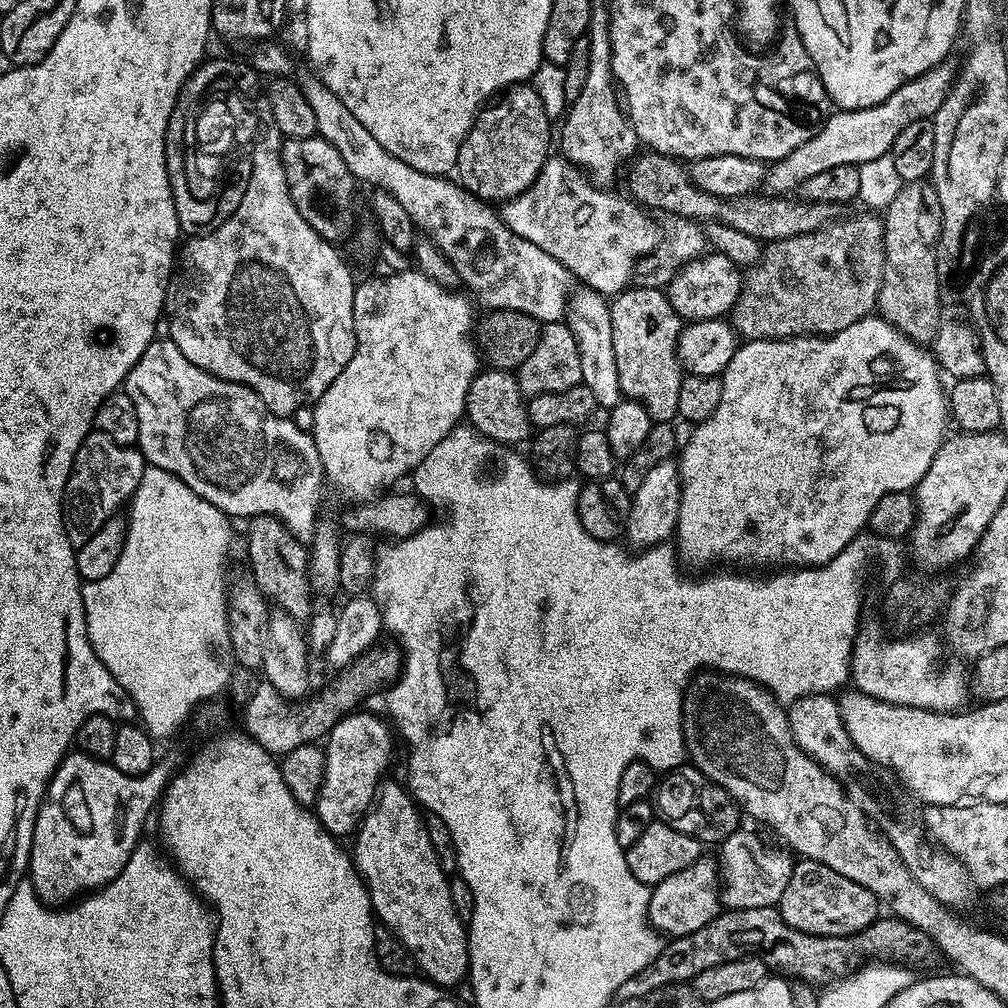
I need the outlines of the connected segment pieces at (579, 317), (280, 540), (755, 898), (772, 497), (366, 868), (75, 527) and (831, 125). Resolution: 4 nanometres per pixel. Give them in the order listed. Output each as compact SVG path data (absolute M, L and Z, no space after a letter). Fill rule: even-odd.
M577 287L568 298L566 323L578 342L578 359L582 362L582 382L594 393L596 403L601 409L607 410L618 406L622 393L618 386L618 362L614 359L609 301L602 293L592 288Z
M254 516L248 524L248 564L252 567L250 578L279 611L297 622L307 621L314 611L314 589L308 581L309 549L278 518ZM276 603L276 604L275 604Z
M745 828L730 833L718 850L722 879L721 905L725 909L762 909L779 905L795 864L795 859L789 851L782 849L783 851L768 852L767 846Z
M873 314L873 315L871 315L871 316L864 316L864 317L863 317L863 318L862 318L862 319L861 319L861 320L859 320L859 321L858 321L858 322L854 322L854 326L846 326L846 330L842 330L842 331L841 331L841 332L835 332L835 333L834 333L834 335L833 335L833 336L795 336L795 337L794 337L794 338L793 338L793 339L792 339L792 340L749 340L749 341L747 341L747 342L744 342L744 343L741 343L741 344L740 344L740 345L739 345L739 347L737 347L737 349L736 349L736 353L735 353L735 354L734 354L734 358L730 358L730 366L729 366L729 367L728 367L728 369L727 369L727 370L726 370L726 371L725 371L725 372L723 372L723 373L722 373L722 379L723 379L723 381L724 381L724 385L723 385L723 386L722 386L722 402L718 402L718 410L714 410L714 414L710 414L710 418L706 418L706 422L702 422L702 423L701 423L701 424L697 424L697 425L695 425L695 427L693 427L693 428L692 428L692 429L691 429L691 431L689 431L689 432L692 432L692 433L690 433L690 434L689 434L689 436L688 436L688 441L686 441L686 442L685 442L685 444L684 444L684 441L683 441L683 444L682 444L682 447L681 447L681 448L680 448L680 449L679 449L679 452L678 452L678 463L679 463L679 466L680 466L680 509L679 509L679 510L678 510L678 522L677 522L677 523L676 523L676 531L675 531L675 533L674 533L674 547L675 547L675 549L676 549L676 551L677 551L677 553L678 553L678 556L679 556L679 559L680 559L680 560L681 560L681 561L683 561L683 563L684 563L684 564L685 564L685 565L688 565L688 564L712 564L712 565L708 565L708 566L716 566L716 565L719 565L719 564L716 564L716 563L718 563L718 562L719 562L719 560L721 560L721 562L722 562L722 563L724 563L724 564L721 564L721 565L724 565L724 566L740 566L740 565L736 565L736 564L776 564L776 565L772 565L772 566L791 566L791 567L792 567L792 568L816 568L816 567L817 567L817 566L819 566L819 564L825 564L825 563L826 563L826 562L830 562L830 558L834 558L834 554L838 554L838 553L839 553L839 552L840 552L840 551L842 551L842 550L843 550L843 548L845 548L845 547L846 547L846 546L847 546L847 544L849 544L849 542L851 542L851 540L853 540L853 539L854 539L854 538L855 538L855 536L858 536L858 535L860 535L860 533L861 533L861 532L863 532L863 531L865 531L865 529L867 529L867 527L868 527L868 519L869 519L869 518L870 518L870 510L874 510L874 505L876 505L876 503L878 503L878 502L879 502L879 501L880 501L880 500L881 500L881 499L882 499L882 498L883 498L883 497L884 497L884 495L885 495L885 494L894 494L894 493L895 493L895 492L912 492L912 491L913 491L913 489L915 489L915 487L916 487L916 485L917 485L917 484L919 484L919 483L920 483L920 479L921 479L921 478L922 478L922 477L923 477L923 476L924 476L924 475L925 475L925 474L926 474L926 470L930 470L930 462L934 462L934 454L938 454L938 450L939 450L939 449L940 449L940 446L941 446L941 444L943 444L943 443L944 443L944 441L945 441L945 439L946 439L946 431L945 431L945 432L944 432L944 423L946 423L946 422L947 422L947 423L949 423L949 420L950 420L950 413L949 413L949 411L948 411L948 397L947 397L947 395L946 395L946 384L945 384L945 388L944 388L944 384L943 384L943 382L942 382L942 381L940 381L940 379L942 379L942 373L941 373L941 371L940 371L940 369L939 369L939 367L938 367L938 365L937 365L937 362L936 362L936 357L935 357L935 356L933 356L933 355L932 355L932 353L931 353L931 351L929 351L929 349L928 349L928 348L927 348L927 347L924 347L924 346L921 346L921 345L919 345L919 344L915 344L915 343L914 343L914 341L913 341L913 340L911 340L911 338L909 338L909 336L907 336L907 335L906 335L906 334L902 334L902 333L901 333L901 332L900 332L900 331L898 331L898 330L897 330L897 328L895 328L895 326L893 326L893 325L892 325L892 324L891 324L891 323L890 323L890 322L886 322L886 321L885 321L885 320L884 320L884 319L883 319L883 318L881 318L881 317L880 317L880 316L879 316L879 315L876 315L876 314Z
M381 783L372 807L364 813L354 833L356 845L350 848L352 863L368 886L375 919L404 943L406 950L410 950L415 958L417 969L427 979L441 986L452 986L448 984L463 981L468 975L468 929L465 921L460 920L454 910L449 877L435 856L425 817L412 799L409 789L403 783L400 784Z
M95 430L89 432L78 446L78 454L74 454L64 487L64 525L66 538L70 538L73 548L86 546L86 542L102 530L104 523L131 501L138 490L138 482L142 482L145 467L146 461L139 447L118 446L118 442L106 438L106 434Z
M948 62L935 64L930 71L923 72L918 78L898 86L898 90L894 90L894 94L890 94L890 98L886 98L869 108L859 108L849 112L833 111L831 118L826 122L826 126L821 132L814 134L814 138L810 138L810 142L802 142L802 146L798 146L798 150L786 154L767 169L766 188L769 188L767 191L772 194L788 194L791 193L788 192L791 188L792 191L799 189L800 184L806 182L806 178L814 178L814 174L822 174L822 170L830 170L833 166L846 166L847 164L859 166L889 155L898 134L902 134L902 130L906 130L906 126L910 126L910 122L932 120L936 111L942 106L942 102L946 101L946 96L957 76L957 69L951 68L950 65L951 63Z

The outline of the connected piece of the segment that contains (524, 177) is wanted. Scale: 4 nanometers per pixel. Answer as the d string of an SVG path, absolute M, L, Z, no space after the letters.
M521 82L512 85L500 99L502 100L498 104L489 103L477 115L471 130L460 144L456 159L455 171L460 172L459 183L464 191L471 192L481 202L512 200L519 192L527 190L538 178L538 174L550 158L550 153L553 151L551 148L554 148L554 128L552 132L552 124L548 121L551 120L550 113L546 110L546 106L542 106L542 98L538 98L531 83Z

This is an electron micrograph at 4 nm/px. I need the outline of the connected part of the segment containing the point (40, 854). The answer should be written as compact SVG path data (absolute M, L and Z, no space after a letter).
M79 750L69 751L48 783L46 799L40 803L34 822L32 852L28 856L26 876L34 891L40 894L40 901L49 906L64 906L81 894L104 888L111 880L118 878L126 862L130 862L130 852L141 843L143 836L140 835L144 832L148 815L151 812L153 815L166 784L180 771L185 760L186 756L180 751L172 750L165 755L163 753L144 775L131 776L122 774L122 770L109 761L96 760Z

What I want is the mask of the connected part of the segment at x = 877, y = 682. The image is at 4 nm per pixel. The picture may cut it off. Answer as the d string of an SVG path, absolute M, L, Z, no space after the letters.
M865 619L852 643L850 684L855 691L887 704L930 712L959 712L969 707L969 673L964 673L965 665L960 662L940 669L944 664L946 645L937 633L935 636L931 630L924 630L919 634L901 635L904 636L901 640L895 640L884 633L885 625L881 624L876 620Z

